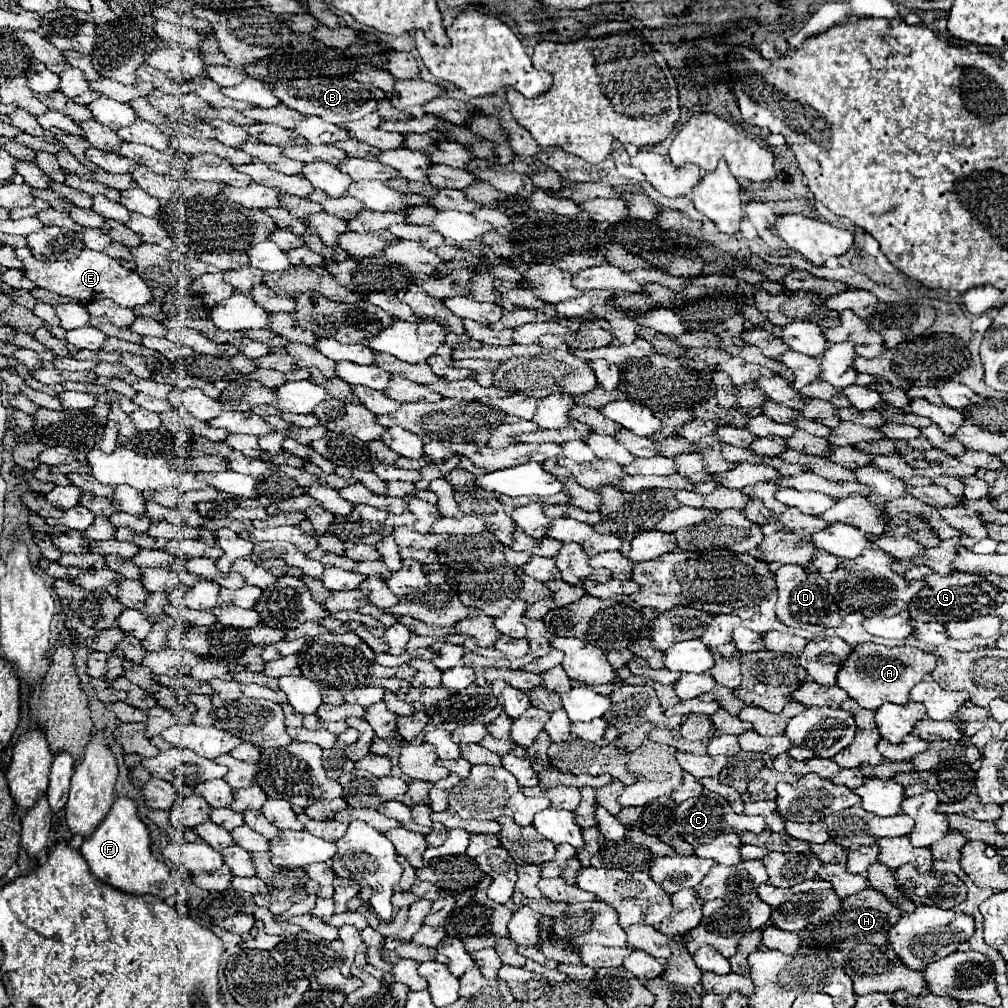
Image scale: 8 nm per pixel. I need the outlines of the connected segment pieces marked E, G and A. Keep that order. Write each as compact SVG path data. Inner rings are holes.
M17 248L15 254L23 262L21 272L31 282L35 282L35 286L45 288L53 294L73 298L73 300L79 300L85 304L91 300L109 298L115 304L119 304L121 308L135 308L135 306L141 306L141 304L147 304L153 300L151 286L147 286L139 278L137 272L123 268L119 260L107 256L105 252L95 252L95 250L85 248L85 250L81 250L81 254L77 258L63 260L63 262L39 262L31 256L31 252L27 248Z
M911 566L905 570L905 578L909 580L923 580L927 582L925 590L921 590L921 594L917 594L917 598L913 598L913 602L909 602L909 618L915 622L949 622L949 620L969 620L975 616L985 616L991 614L995 610L995 606L999 602L1003 602L1003 596L999 594L999 588L989 584L987 580L983 580L977 574L951 574L951 576L941 576L937 572L933 572L927 566Z
M875 642L857 644L849 658L845 658L841 670L837 672L837 686L843 688L849 694L849 698L853 698L861 708L867 710L877 710L885 702L905 706L909 702L909 690L921 680L929 678L935 664L937 660L933 654L921 652L913 646L887 648Z

